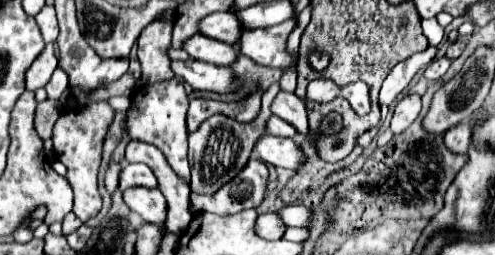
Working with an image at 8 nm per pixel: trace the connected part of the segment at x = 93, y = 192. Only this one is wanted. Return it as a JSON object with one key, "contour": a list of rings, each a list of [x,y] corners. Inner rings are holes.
{"contour":[[[96,102],[96,104],[88,104],[74,112],[64,112],[54,126],[54,136],[52,136],[54,152],[56,152],[56,158],[68,168],[66,180],[70,182],[74,190],[72,212],[82,222],[94,218],[102,208],[102,200],[98,194],[98,166],[102,158],[102,142],[112,122],[112,116],[114,116],[114,110],[106,102]]]}

